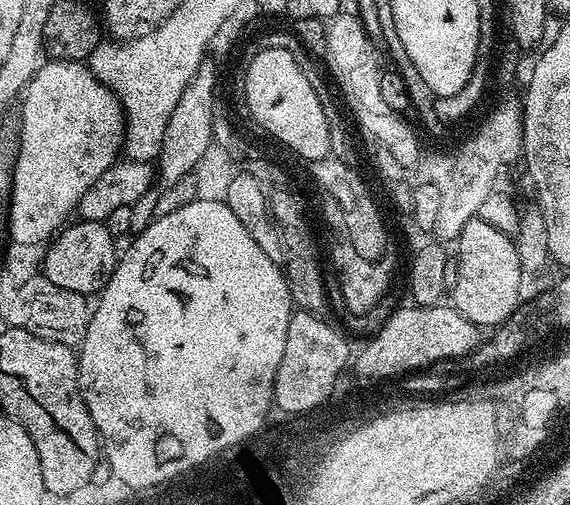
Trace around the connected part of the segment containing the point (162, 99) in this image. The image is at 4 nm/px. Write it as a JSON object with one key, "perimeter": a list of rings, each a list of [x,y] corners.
{"perimeter":[[[164,19],[148,29],[151,31],[144,31],[120,44],[102,39],[89,54],[89,70],[121,102],[126,121],[125,152],[130,161],[156,161],[170,116],[203,61],[207,43],[210,45],[214,41],[222,23],[168,22]]]}

